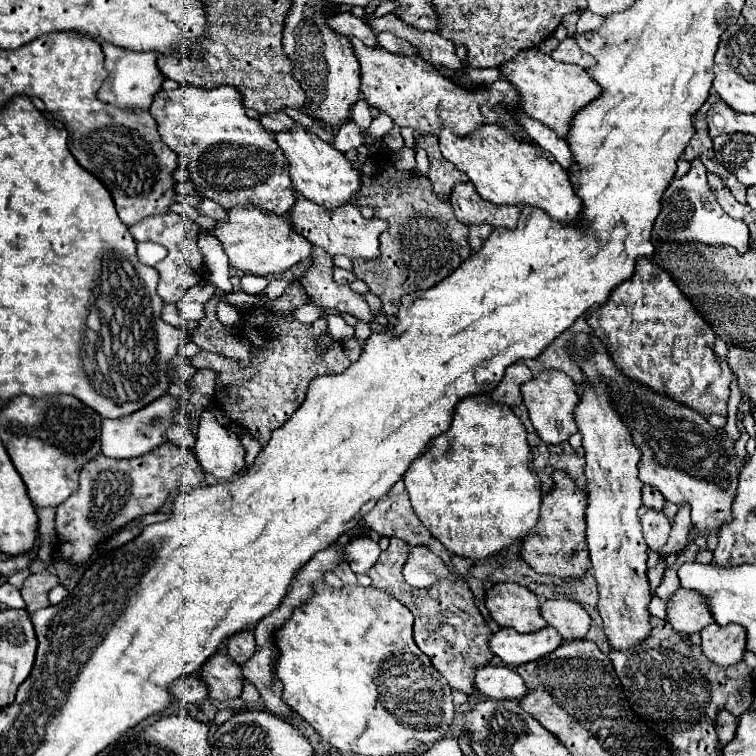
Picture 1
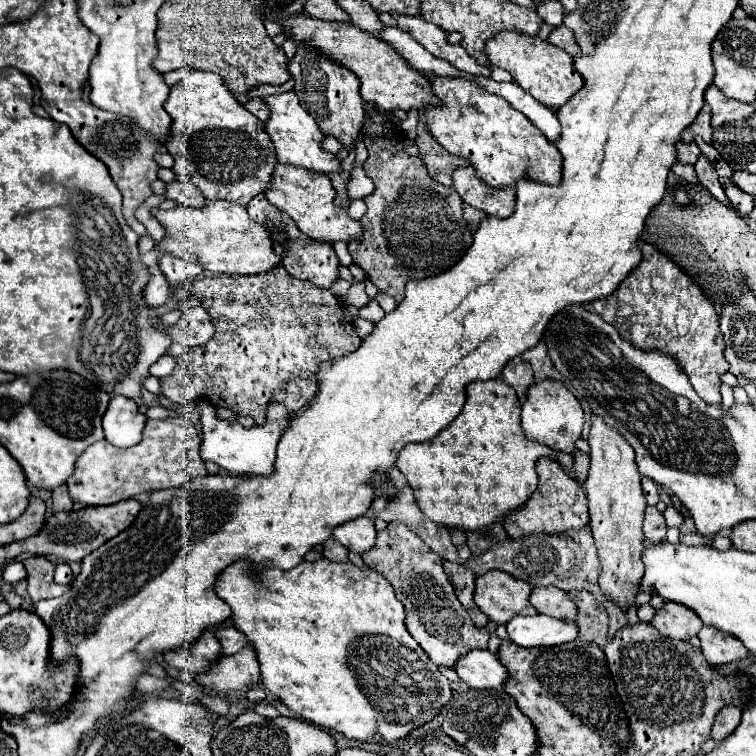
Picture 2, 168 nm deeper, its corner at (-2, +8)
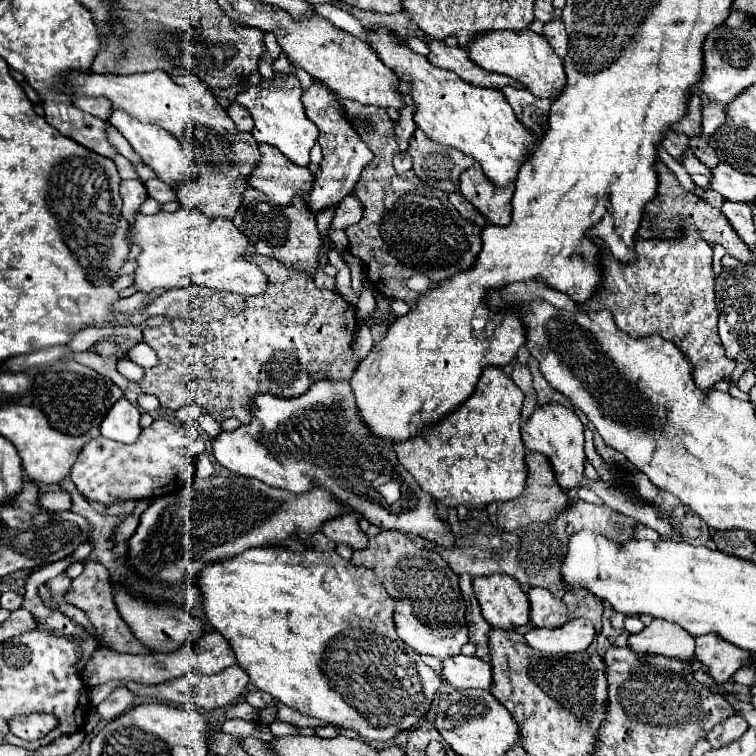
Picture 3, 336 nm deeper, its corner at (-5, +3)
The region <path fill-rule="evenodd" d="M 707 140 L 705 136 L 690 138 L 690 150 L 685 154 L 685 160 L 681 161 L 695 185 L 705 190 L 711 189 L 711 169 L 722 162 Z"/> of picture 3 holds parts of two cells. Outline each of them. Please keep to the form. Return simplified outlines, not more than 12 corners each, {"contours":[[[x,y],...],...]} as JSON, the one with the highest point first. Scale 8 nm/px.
{"contours":[[[708,137],[690,138],[690,150],[711,169],[722,159]],[[692,150],[681,165],[696,186],[711,189],[711,170]]]}

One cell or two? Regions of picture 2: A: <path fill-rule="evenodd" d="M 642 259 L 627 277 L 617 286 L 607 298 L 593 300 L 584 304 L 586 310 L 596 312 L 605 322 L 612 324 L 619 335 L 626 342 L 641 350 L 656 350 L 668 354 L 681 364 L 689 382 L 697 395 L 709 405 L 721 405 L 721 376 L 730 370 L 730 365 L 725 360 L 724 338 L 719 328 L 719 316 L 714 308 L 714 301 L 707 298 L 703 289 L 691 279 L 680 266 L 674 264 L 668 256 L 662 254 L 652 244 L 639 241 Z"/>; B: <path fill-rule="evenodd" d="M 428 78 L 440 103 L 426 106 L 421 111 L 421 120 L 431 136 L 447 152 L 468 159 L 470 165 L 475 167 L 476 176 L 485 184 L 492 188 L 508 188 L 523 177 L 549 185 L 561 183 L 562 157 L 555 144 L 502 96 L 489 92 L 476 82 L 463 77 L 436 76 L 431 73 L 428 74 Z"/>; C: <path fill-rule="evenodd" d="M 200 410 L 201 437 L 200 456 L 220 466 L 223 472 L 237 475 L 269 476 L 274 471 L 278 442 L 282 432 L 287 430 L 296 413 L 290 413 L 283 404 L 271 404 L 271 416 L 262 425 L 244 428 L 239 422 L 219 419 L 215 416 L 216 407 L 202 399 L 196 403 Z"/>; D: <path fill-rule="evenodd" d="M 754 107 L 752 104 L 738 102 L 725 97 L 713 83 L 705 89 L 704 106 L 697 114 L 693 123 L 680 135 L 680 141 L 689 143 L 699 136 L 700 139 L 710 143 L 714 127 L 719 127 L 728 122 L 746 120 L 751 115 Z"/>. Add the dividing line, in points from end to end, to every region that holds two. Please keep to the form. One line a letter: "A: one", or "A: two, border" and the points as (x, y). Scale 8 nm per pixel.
A: one
B: one
C: one
D: two, border (704, 103), (709, 108), (710, 124), (713, 127)

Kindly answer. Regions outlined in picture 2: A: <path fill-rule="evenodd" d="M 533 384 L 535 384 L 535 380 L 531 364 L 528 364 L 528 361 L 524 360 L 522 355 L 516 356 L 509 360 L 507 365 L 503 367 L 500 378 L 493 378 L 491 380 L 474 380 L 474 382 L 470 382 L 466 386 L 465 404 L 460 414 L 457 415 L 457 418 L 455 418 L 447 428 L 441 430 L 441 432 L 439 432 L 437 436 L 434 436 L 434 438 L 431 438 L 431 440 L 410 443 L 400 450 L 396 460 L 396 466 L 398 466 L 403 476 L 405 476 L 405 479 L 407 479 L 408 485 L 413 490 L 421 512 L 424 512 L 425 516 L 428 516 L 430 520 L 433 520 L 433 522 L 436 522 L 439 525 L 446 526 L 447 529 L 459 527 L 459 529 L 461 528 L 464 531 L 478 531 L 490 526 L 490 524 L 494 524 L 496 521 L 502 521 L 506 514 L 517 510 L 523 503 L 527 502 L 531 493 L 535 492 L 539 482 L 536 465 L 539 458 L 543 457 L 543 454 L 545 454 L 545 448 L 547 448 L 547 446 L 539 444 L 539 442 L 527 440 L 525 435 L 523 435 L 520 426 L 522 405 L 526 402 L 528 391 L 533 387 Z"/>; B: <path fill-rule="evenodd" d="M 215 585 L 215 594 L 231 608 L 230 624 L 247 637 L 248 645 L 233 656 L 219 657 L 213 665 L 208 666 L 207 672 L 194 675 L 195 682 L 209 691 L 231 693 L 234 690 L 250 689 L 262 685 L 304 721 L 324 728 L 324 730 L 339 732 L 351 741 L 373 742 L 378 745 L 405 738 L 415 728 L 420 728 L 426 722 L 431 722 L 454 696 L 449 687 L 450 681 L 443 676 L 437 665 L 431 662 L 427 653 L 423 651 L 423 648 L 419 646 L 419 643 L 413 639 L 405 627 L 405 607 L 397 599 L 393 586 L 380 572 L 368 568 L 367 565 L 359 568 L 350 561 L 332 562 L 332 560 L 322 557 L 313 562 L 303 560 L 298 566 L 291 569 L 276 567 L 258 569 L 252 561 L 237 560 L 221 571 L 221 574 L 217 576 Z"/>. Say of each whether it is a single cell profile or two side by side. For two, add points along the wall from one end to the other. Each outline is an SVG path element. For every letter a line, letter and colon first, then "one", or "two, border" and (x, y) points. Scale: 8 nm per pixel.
A: two, border (499, 378), (503, 379), (515, 390), (518, 400), (522, 404)
B: two, border (248, 645), (254, 651), (258, 662), (259, 682), (261, 684)

